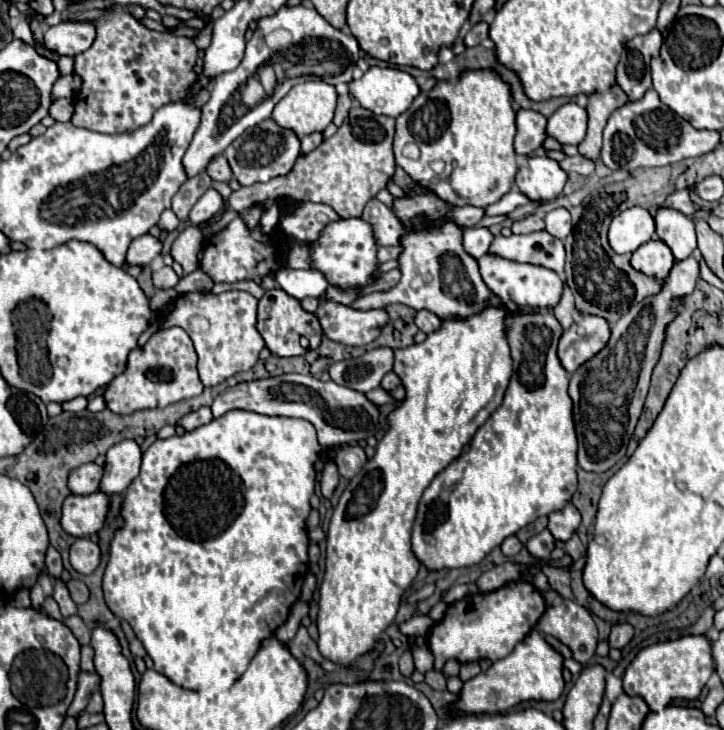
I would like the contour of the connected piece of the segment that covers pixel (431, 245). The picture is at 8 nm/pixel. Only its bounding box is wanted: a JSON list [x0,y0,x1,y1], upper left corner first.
[351,221,503,319]

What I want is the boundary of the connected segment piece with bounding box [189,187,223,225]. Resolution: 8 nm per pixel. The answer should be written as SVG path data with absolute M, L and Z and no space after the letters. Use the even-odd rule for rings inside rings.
M211 187L211 189L207 189L207 191L201 195L201 199L195 203L195 207L193 207L191 213L189 213L189 219L193 221L193 225L199 225L199 223L211 219L221 207L223 207L223 197Z

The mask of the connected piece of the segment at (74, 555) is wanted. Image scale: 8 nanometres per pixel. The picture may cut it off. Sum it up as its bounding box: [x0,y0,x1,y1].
[69,539,101,575]

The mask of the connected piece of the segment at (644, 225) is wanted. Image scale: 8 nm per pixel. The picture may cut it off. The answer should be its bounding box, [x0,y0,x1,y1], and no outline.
[609,207,655,253]

